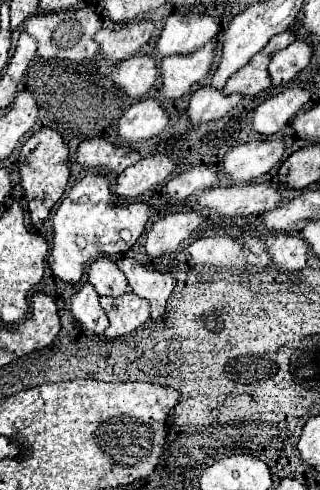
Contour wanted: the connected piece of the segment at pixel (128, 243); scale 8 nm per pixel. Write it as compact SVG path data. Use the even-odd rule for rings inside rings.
M84 176L76 186L72 186L52 218L54 232L48 264L54 276L58 276L66 284L78 284L90 258L96 260L100 256L112 256L130 250L144 232L148 216L150 210L142 202L118 206L114 194L110 192L110 182L106 180L106 176Z

